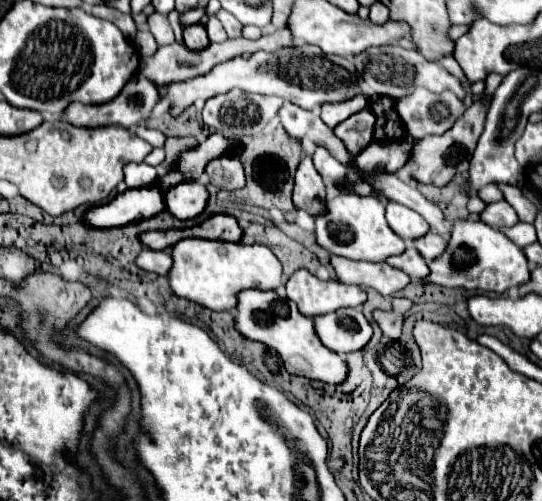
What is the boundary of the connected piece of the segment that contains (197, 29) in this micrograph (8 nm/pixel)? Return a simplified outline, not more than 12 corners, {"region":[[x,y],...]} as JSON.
{"region":[[202,25],[184,29],[184,45],[190,51],[206,49],[208,37]]}

